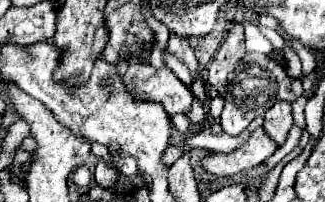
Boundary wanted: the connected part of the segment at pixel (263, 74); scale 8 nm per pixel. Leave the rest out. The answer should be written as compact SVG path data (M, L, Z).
M247 53L247 57L229 75L225 91L225 109L221 113L221 127L229 135L239 135L257 115L263 115L275 101L293 101L301 95L301 77L289 79L285 69L277 61L261 53Z

